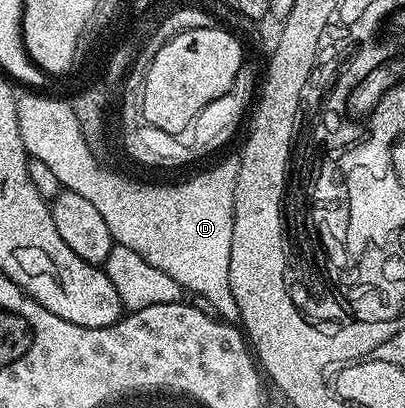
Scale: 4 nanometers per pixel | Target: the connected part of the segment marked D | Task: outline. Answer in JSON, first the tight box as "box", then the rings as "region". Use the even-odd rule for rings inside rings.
{"box":[17,93,241,324],"region":[[[27,93],[17,100],[17,116],[19,117],[19,133],[23,137],[23,145],[30,156],[43,161],[59,177],[62,188],[71,193],[79,193],[79,197],[87,197],[95,209],[107,223],[113,235],[114,244],[135,249],[143,261],[155,265],[155,269],[163,269],[167,277],[175,277],[179,285],[190,296],[202,295],[211,301],[213,311],[226,323],[236,324],[239,320],[239,305],[235,305],[235,293],[231,293],[231,233],[233,232],[233,206],[235,205],[235,189],[241,168],[240,158],[233,157],[178,187],[156,187],[153,183],[136,183],[133,179],[124,179],[113,171],[101,167],[102,160],[91,153],[87,141],[83,137],[83,129],[79,129],[79,121],[75,121],[72,102],[52,99],[43,93]]]}

